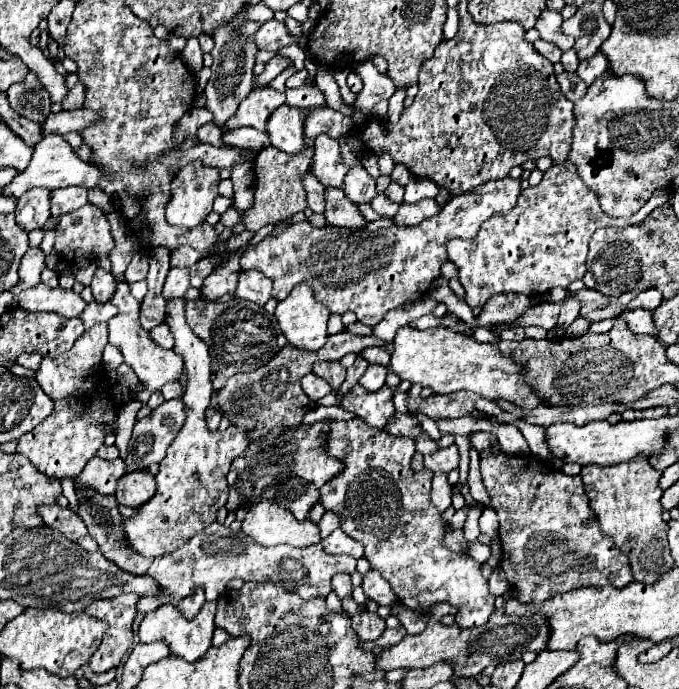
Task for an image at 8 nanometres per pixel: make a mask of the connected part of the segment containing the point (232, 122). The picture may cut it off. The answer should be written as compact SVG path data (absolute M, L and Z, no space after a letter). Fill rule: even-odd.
M253 88L253 92L239 104L237 112L225 122L225 128L251 126L265 132L267 120L275 108L285 104L285 94L273 88Z

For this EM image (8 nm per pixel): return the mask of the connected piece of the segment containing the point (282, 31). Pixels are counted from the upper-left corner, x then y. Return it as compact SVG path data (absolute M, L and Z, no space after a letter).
M269 20L261 26L261 30L255 34L255 42L261 50L279 50L285 48L289 44L297 44L301 48L305 48L307 44L307 36L291 36L287 26L283 22L277 20Z

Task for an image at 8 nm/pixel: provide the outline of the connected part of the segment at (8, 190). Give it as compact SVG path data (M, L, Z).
M51 134L45 136L45 140L35 144L35 152L33 152L33 160L29 162L29 166L25 168L25 172L19 172L9 186L5 186L5 192L1 192L3 196L11 196L11 198L21 198L27 190L31 188L49 188L49 190L57 190L57 188L67 188L67 186L83 186L83 188L95 188L95 184L99 182L101 170L89 162L83 162L73 148L63 140L61 134Z

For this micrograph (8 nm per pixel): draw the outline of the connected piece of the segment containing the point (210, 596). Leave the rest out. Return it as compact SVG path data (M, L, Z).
M215 522L207 530L193 536L185 546L171 554L157 556L147 572L147 576L157 584L157 596L141 596L137 602L137 614L145 616L147 612L157 610L161 604L179 604L185 596L189 596L197 586L205 588L207 600L215 602L229 580L241 578L245 582L271 582L281 584L283 588L299 592L301 598L311 596L327 596L331 588L331 578L337 572L351 574L355 570L357 560L351 556L331 556L319 544L307 548L293 548L293 546L261 546L253 544L241 530L233 532L229 526Z

